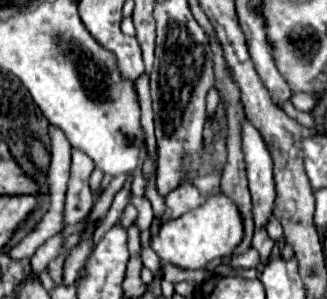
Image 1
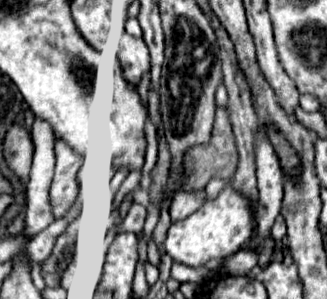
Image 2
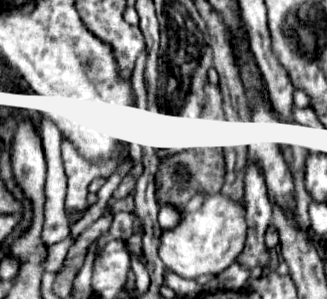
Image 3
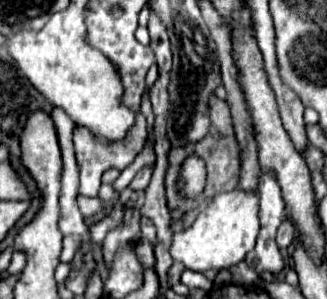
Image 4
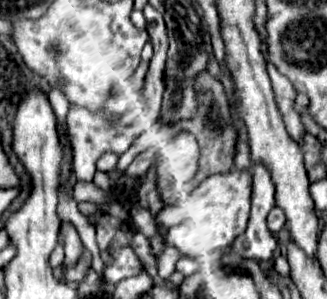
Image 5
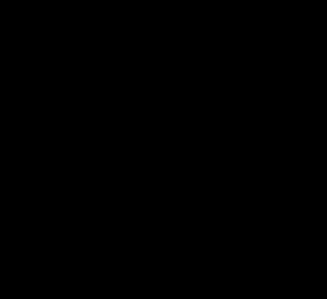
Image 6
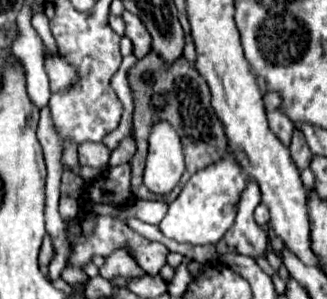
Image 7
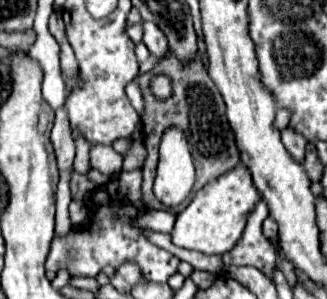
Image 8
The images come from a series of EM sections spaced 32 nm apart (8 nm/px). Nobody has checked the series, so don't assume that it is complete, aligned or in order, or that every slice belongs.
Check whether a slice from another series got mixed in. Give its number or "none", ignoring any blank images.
none

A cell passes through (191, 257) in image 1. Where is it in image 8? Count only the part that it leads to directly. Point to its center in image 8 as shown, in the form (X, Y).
(215, 221)

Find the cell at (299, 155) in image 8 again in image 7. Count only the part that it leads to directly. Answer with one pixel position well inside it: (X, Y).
(281, 125)

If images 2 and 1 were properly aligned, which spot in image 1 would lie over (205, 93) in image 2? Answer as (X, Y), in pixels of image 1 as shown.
(195, 93)

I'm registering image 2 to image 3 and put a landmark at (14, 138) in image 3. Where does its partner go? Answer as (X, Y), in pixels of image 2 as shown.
(3, 127)

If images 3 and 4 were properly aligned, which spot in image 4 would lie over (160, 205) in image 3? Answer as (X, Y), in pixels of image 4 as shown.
(172, 204)

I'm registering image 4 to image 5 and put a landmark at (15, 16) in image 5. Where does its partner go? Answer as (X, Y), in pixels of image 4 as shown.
(17, 30)

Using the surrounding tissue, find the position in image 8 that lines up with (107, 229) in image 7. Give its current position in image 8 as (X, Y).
(117, 237)

